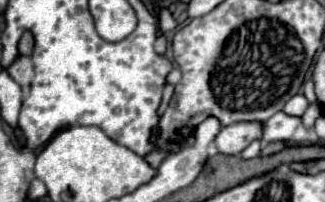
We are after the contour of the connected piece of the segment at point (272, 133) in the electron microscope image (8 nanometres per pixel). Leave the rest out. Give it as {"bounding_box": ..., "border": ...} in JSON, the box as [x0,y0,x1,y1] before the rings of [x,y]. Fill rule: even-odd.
{"bounding_box":[263,111,301,143],"border":[[[283,111],[275,113],[271,119],[263,121],[263,141],[273,143],[273,141],[289,141],[295,127],[301,123],[301,119],[291,119]]]}

